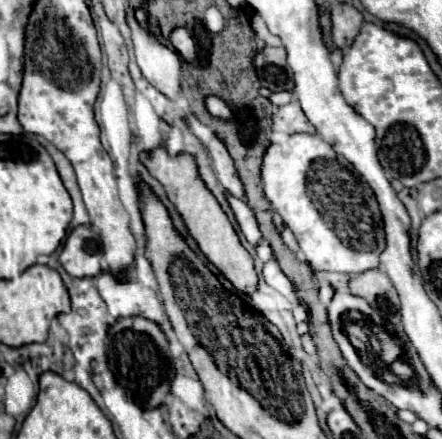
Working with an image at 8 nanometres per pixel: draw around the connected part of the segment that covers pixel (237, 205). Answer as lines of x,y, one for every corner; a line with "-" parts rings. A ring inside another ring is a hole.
228,194
226,198
228,198
228,204
230,204
232,210
234,210
234,216
236,216
236,220
238,220
238,224
240,224
240,230
242,230
242,234
246,236
246,240
248,240
252,246
262,244
262,232
260,232
258,222
256,222
256,218
254,218
254,214
252,214
252,208
250,208
244,200
232,198
230,194

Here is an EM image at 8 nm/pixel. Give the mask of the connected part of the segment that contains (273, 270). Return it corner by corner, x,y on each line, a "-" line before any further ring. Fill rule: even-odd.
270,260
270,262
266,262
264,264
264,270
262,270
262,274
264,274
264,280
272,286
272,288
276,288
280,294
292,294
294,292
294,286
292,286
292,282
286,278
286,274
280,270
280,266
278,266
278,262
274,262
274,260

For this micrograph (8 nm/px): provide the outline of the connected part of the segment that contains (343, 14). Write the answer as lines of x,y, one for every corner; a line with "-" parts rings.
336,4
332,8
332,38
338,48
346,48
352,44
352,38
360,32
362,14
350,4

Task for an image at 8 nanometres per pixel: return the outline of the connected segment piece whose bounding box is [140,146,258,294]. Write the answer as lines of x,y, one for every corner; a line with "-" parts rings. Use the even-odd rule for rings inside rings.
158,146
150,152
142,152
140,160
150,170
150,174
154,178
158,178
160,184
166,188
168,198
172,200
172,204
184,218
190,234
194,236
194,240
198,242
198,246
206,254
206,258
236,286
236,290
240,290
244,294
254,294
254,290
258,286
258,274
254,268
254,260
248,254
248,250
240,244
240,238
234,232
228,216
220,208
218,200
214,198
214,194
206,188
204,180
200,178
194,156
192,154
170,156
166,146

